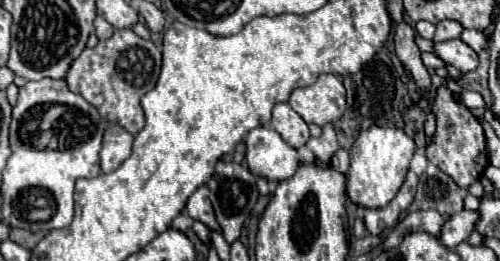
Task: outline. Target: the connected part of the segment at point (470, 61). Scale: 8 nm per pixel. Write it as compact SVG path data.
M452 39L452 41L444 41L444 43L436 43L436 51L434 53L444 63L454 65L462 73L474 71L478 67L478 53L470 45L466 45L462 39Z

